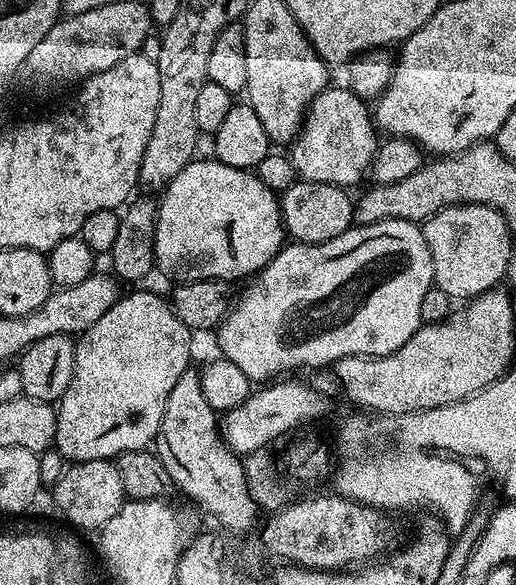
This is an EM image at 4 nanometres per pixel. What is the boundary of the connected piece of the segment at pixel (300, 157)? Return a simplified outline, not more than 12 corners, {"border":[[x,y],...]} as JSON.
{"border":[[346,86],[311,102],[289,147],[299,177],[351,189],[381,139]]}

